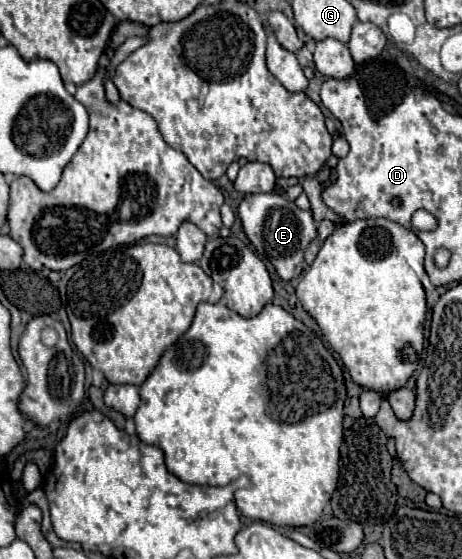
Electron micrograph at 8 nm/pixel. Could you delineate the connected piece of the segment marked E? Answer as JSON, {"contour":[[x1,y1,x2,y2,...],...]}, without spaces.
{"contour":[[277,192,269,194,249,194,239,204,239,218,243,222,243,230,257,250,259,256,267,256,269,262,275,266,281,280,289,282,297,278,303,270,303,252,307,244,317,236,315,220,311,212,301,210,295,206,295,202,287,200,285,196]]}

